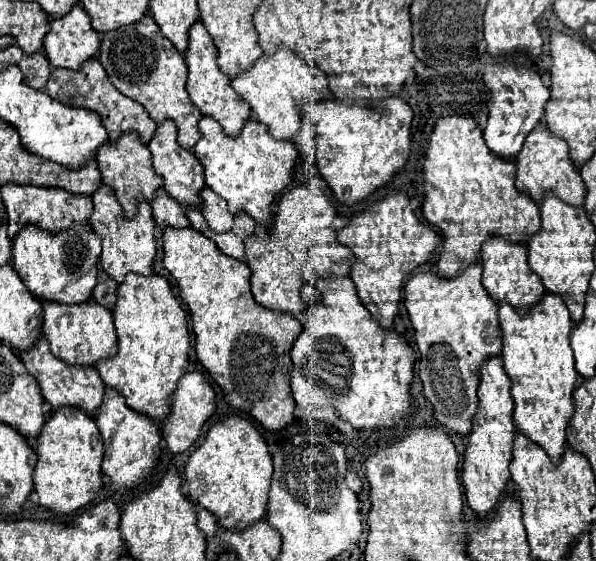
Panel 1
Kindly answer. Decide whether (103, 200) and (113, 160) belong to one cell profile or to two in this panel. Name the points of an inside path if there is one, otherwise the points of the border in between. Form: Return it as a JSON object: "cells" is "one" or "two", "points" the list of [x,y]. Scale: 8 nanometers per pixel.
{"cells":"two","points":[[103,184],[107,185],[109,190],[112,190],[118,203],[122,206],[124,217],[126,217]]}

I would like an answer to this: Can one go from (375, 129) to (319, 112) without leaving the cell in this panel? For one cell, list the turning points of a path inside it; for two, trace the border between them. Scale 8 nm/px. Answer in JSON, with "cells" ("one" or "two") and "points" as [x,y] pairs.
{"cells":"one","points":[[349,117]]}

